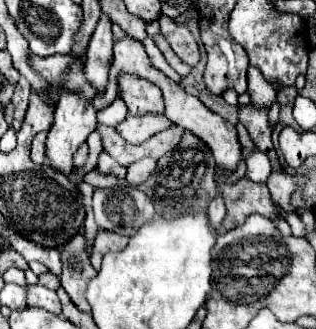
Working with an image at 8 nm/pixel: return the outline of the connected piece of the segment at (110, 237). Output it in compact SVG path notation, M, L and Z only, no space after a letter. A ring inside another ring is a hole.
M99 229L97 237L95 237L95 245L93 245L93 253L91 253L91 265L99 271L101 267L101 259L107 251L121 251L127 245L129 237L119 235L119 233L107 233L103 229Z

